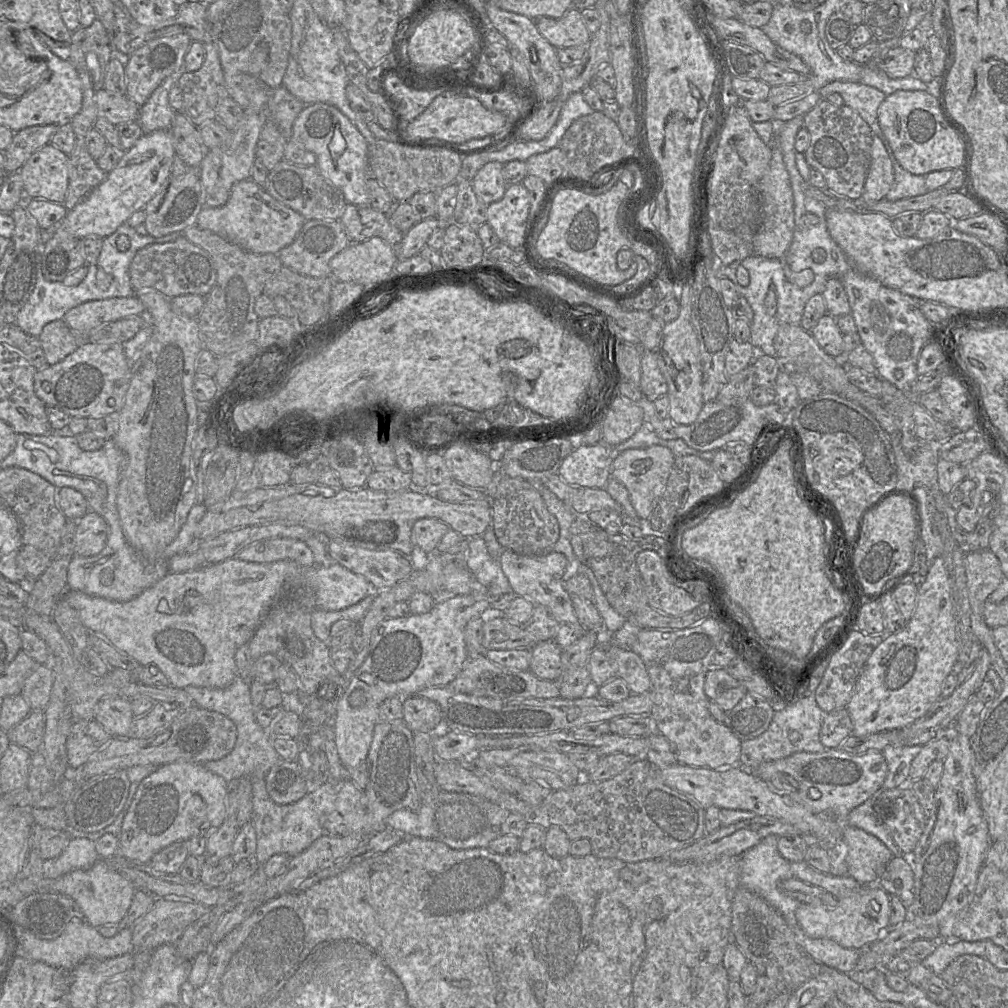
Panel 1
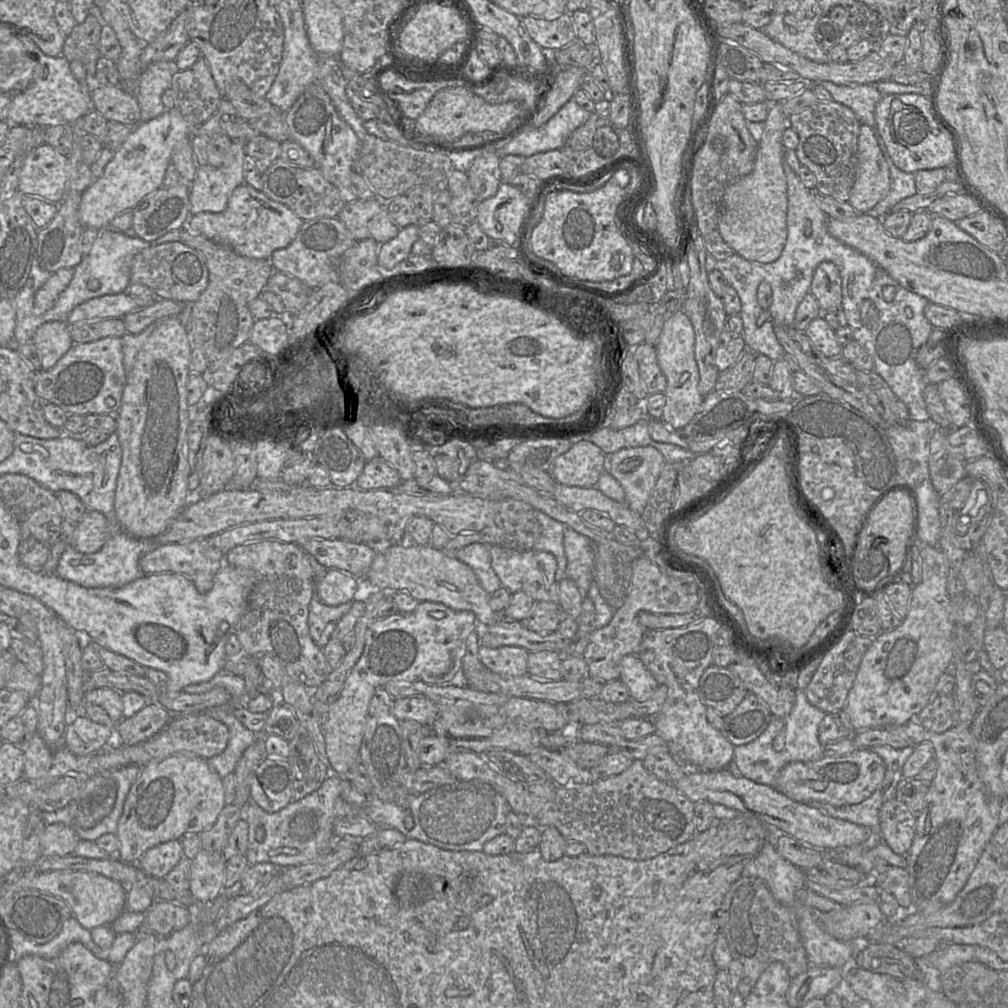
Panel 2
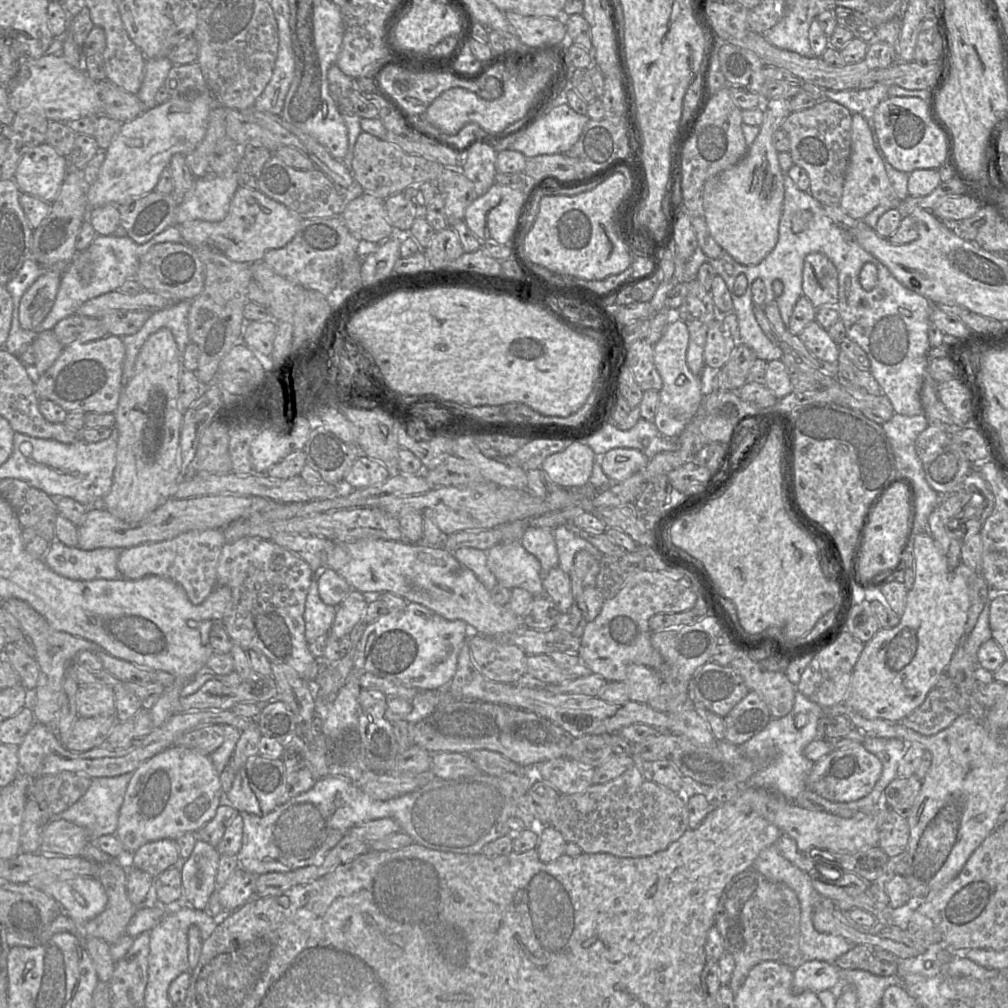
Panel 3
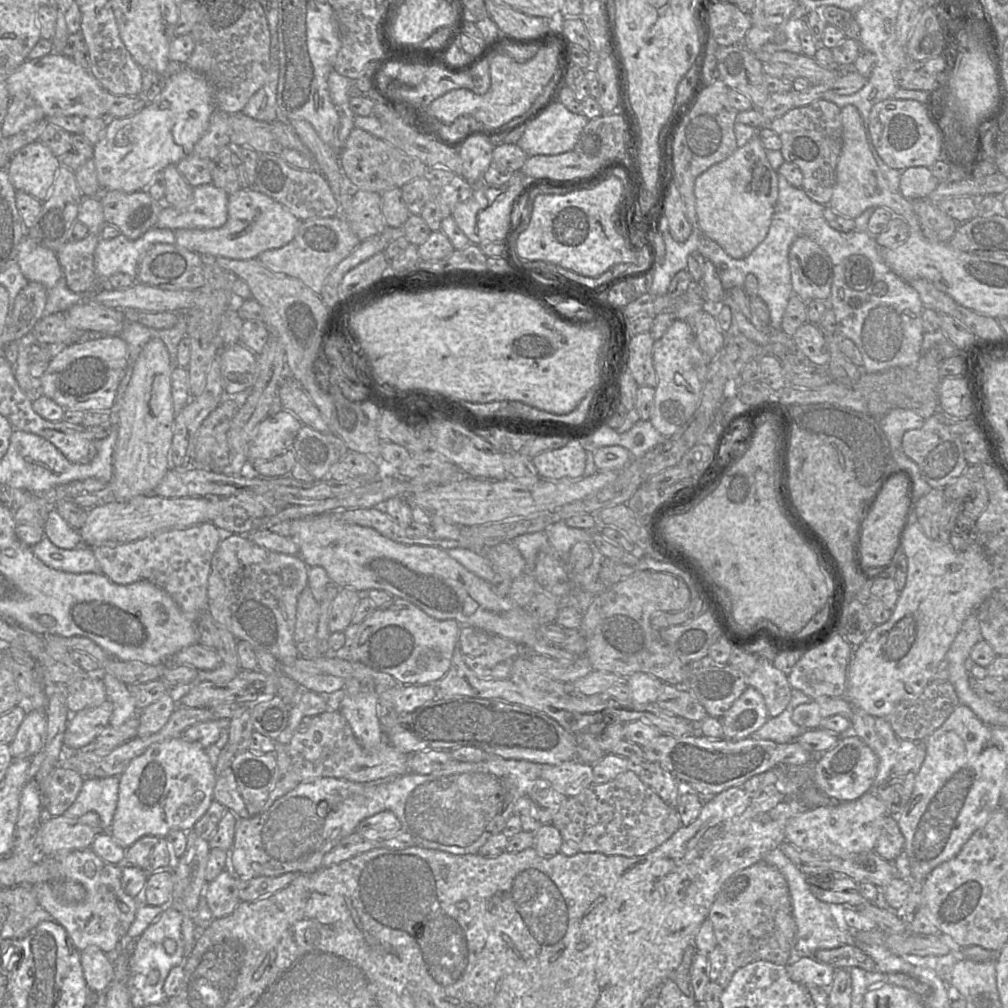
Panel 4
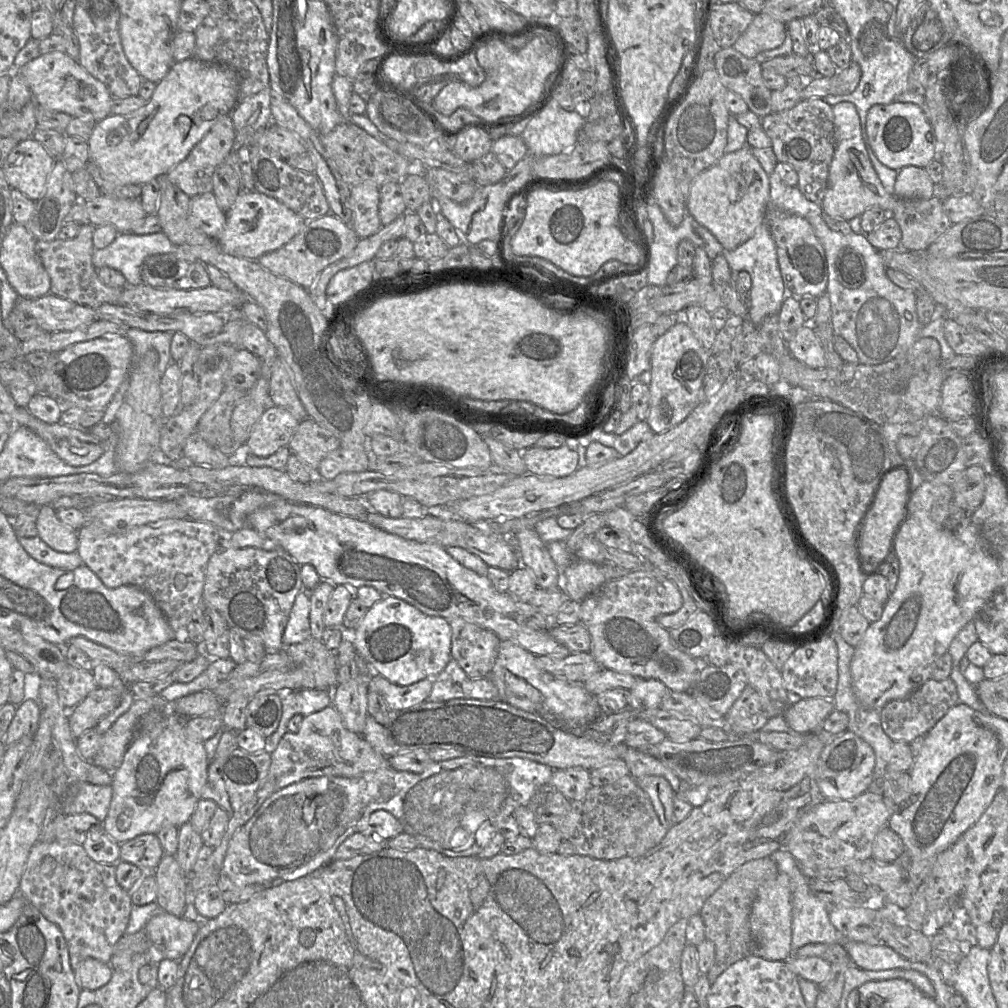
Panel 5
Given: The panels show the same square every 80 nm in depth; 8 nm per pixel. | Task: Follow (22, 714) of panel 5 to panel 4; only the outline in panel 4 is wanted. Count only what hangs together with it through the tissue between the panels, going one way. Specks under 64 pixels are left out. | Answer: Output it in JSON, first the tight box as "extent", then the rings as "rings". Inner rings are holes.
{"extent":[9,710,47,759],"rings":[[[29,710],[9,744],[13,758],[31,759],[43,748],[47,736],[47,721],[44,711]]]}

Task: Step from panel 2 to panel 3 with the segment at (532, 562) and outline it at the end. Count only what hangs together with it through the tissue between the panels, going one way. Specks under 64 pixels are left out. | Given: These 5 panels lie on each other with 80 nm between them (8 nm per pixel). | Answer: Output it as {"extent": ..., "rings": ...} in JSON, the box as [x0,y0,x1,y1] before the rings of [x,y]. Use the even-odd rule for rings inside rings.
{"extent":[487,541,545,597],"rings":[[[519,541],[501,542],[487,552],[487,566],[497,582],[508,589],[523,588],[534,597],[545,596],[543,588],[542,567],[539,560],[521,545]]]}

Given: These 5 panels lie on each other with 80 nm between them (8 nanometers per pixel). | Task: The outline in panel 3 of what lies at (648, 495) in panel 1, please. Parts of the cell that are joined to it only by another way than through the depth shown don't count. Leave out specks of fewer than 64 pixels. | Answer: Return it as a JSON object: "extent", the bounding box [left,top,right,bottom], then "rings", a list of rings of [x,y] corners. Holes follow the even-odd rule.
{"extent":[601,448,648,483],"rings":[[[614,448],[603,455],[601,468],[611,483],[620,483],[644,468],[648,461],[639,450]]]}

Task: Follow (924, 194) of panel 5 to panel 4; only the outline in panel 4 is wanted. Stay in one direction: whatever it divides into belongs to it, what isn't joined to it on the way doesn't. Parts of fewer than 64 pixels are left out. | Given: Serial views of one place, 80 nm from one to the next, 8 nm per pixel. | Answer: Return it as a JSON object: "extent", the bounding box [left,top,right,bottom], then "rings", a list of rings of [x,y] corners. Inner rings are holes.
{"extent":[899,167,938,200],"rings":[[[911,167],[901,173],[899,193],[908,200],[924,200],[938,183],[930,168]]]}

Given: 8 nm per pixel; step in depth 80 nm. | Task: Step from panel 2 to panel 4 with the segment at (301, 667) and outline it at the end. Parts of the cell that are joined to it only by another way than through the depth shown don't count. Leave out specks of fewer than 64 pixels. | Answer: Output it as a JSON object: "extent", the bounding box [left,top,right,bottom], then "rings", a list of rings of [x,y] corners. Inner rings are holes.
{"extent":[206,533,308,663],"rings":[[[229,533],[222,538],[212,558],[206,610],[218,625],[225,626],[238,641],[246,641],[256,650],[268,652],[280,663],[292,662],[300,657],[294,631],[298,597],[307,582],[308,566],[298,555],[267,550],[250,541],[245,534]]]}

